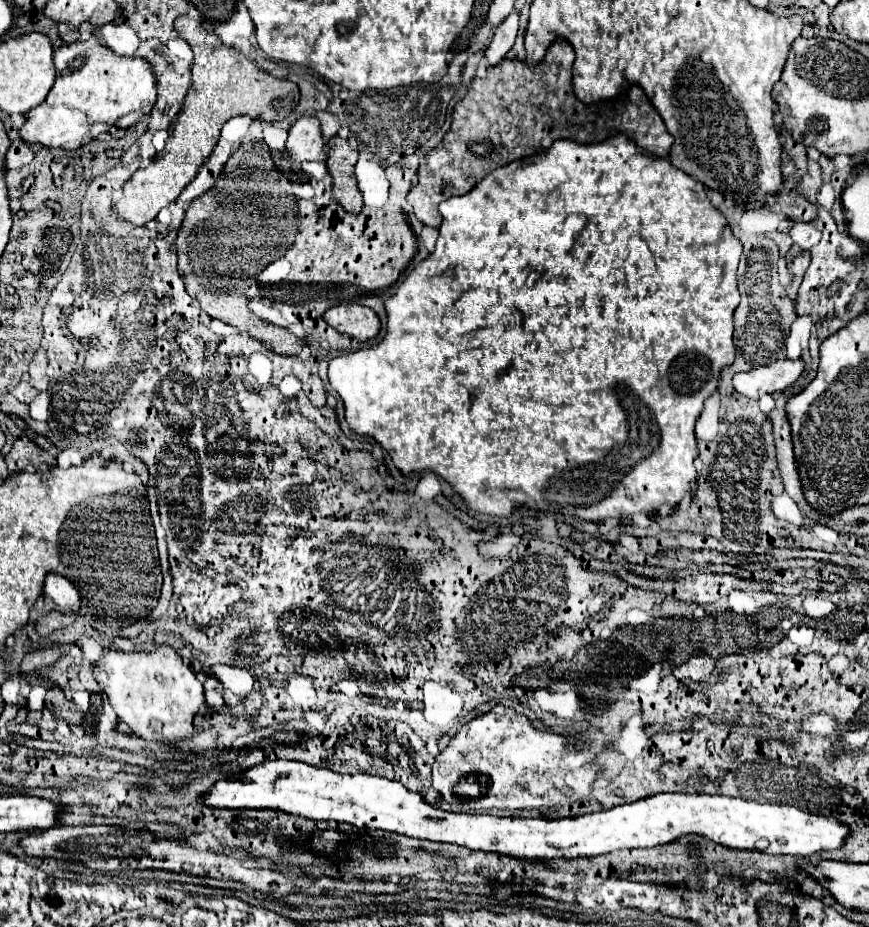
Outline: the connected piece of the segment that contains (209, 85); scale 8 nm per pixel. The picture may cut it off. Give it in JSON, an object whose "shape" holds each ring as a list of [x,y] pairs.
{"shape":[[[178,16],[174,22],[176,32],[192,42],[194,64],[192,64],[192,88],[184,98],[184,106],[178,118],[170,126],[170,136],[162,152],[150,162],[148,168],[138,170],[122,188],[122,198],[114,204],[118,216],[136,226],[142,226],[156,218],[156,214],[170,206],[178,194],[194,180],[198,166],[212,154],[214,144],[220,136],[220,126],[236,114],[250,114],[256,120],[284,120],[290,116],[300,100],[298,84],[292,80],[276,78],[260,68],[256,68],[248,58],[244,58],[232,46],[220,42],[220,38],[208,30],[206,20],[196,20],[190,16]]]}

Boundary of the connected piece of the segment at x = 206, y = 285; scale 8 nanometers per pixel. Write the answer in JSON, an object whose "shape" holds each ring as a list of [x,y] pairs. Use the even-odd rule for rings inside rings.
{"shape":[[[254,140],[250,144],[242,144],[226,162],[222,174],[218,176],[216,184],[192,200],[182,228],[178,232],[178,272],[186,284],[186,292],[200,302],[202,310],[206,310],[212,318],[218,318],[238,330],[250,332],[256,340],[262,340],[272,346],[278,354],[298,354],[306,346],[306,338],[300,338],[292,334],[288,328],[276,326],[272,322],[266,322],[258,318],[250,308],[250,300],[246,296],[246,290],[256,284],[258,274],[278,260],[290,246],[292,236],[298,232],[298,206],[294,198],[294,184],[298,184],[298,178],[306,178],[306,172],[300,170],[300,162],[294,162],[286,150],[276,150],[266,144],[266,140]],[[216,312],[222,312],[224,316],[216,316]]]}

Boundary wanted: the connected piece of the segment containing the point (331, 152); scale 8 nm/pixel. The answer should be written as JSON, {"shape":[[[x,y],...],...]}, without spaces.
{"shape":[[[334,136],[328,142],[328,172],[334,180],[334,196],[342,208],[350,214],[360,214],[362,194],[354,176],[354,166],[358,162],[358,152],[348,144],[348,140]]]}

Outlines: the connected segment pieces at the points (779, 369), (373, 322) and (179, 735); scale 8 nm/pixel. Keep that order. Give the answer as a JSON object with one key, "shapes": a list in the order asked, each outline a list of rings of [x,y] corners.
{"shapes":[[[[778,360],[770,366],[760,366],[750,372],[734,374],[734,388],[750,398],[760,398],[762,394],[778,394],[790,384],[794,384],[804,372],[804,360]]],[[[358,304],[334,306],[324,314],[324,320],[342,334],[360,342],[372,340],[380,332],[380,318],[372,308]]],[[[168,644],[156,646],[152,652],[106,652],[94,664],[94,678],[106,692],[114,712],[130,730],[146,740],[176,742],[190,738],[194,732],[194,714],[206,706],[204,686],[182,656]]]]}

